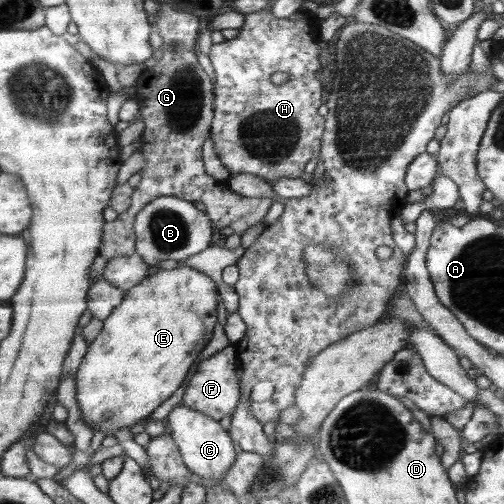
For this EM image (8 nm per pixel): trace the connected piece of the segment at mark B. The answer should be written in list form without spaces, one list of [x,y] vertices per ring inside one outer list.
[[[174,196],[158,197],[135,220],[135,252],[151,267],[162,260],[186,260],[210,246],[213,225],[209,216],[193,203]]]

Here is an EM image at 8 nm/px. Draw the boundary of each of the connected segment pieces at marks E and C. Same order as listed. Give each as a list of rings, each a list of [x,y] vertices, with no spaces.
[[[180,265],[172,270],[156,269],[124,292],[122,302],[103,320],[102,331],[87,346],[86,354],[75,374],[75,397],[82,411],[81,418],[91,426],[93,432],[104,431],[106,436],[114,435],[114,431],[120,427],[132,427],[146,419],[178,390],[186,376],[190,376],[188,372],[196,356],[204,350],[212,338],[212,330],[216,328],[218,292],[214,288],[216,281],[210,275],[196,267]]]
[[[180,402],[168,414],[166,423],[170,426],[171,437],[179,445],[183,461],[192,470],[192,474],[197,474],[200,478],[214,479],[216,484],[223,483],[224,473],[228,473],[228,469],[236,461],[236,452],[228,432],[216,419]]]

